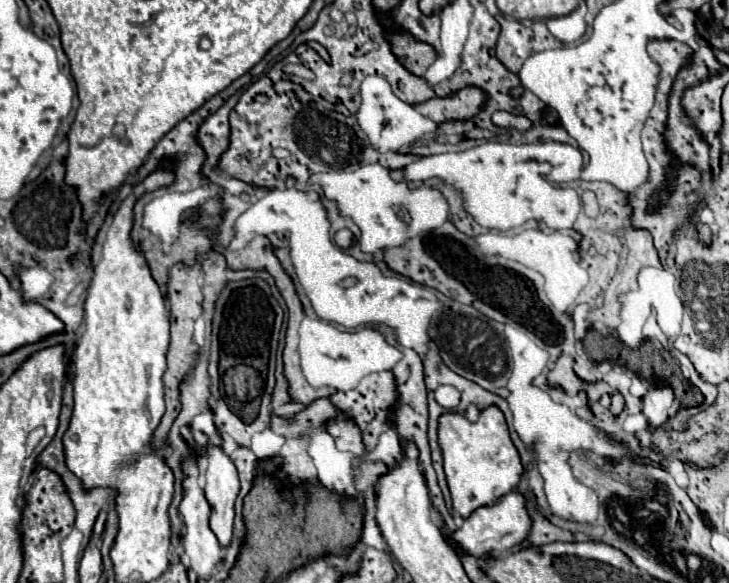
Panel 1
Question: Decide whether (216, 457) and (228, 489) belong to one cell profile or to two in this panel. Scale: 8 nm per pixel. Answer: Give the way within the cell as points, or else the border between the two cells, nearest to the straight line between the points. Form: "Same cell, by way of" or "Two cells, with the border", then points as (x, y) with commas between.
Same cell, by way of (224, 473)

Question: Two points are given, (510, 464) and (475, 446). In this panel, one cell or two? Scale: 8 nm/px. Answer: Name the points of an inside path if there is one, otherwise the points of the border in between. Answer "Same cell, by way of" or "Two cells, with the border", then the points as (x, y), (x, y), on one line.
Same cell, by way of (502, 473)

